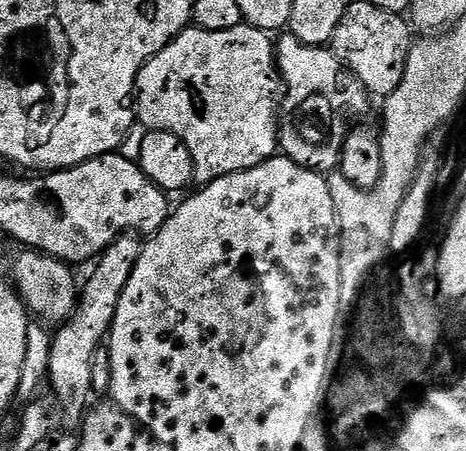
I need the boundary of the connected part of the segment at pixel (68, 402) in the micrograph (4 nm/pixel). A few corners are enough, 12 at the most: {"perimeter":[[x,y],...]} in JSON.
{"perimeter":[[132,231],[96,258],[53,333],[47,385],[60,416],[86,416],[93,360],[139,261]]}

